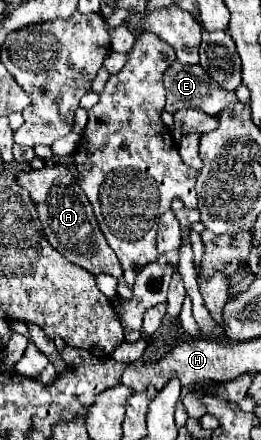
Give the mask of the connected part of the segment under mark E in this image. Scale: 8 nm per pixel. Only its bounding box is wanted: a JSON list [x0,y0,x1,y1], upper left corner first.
[164,60,236,116]

